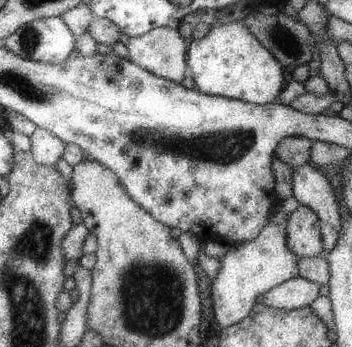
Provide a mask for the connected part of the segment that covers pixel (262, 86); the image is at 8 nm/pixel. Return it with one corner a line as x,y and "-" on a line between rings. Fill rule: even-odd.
240,21
211,26
210,30
199,39
188,40
186,66
192,72
191,77
198,92
218,95
229,99
241,100
257,105
270,104
278,97
284,85
282,66
261,44
242,26

